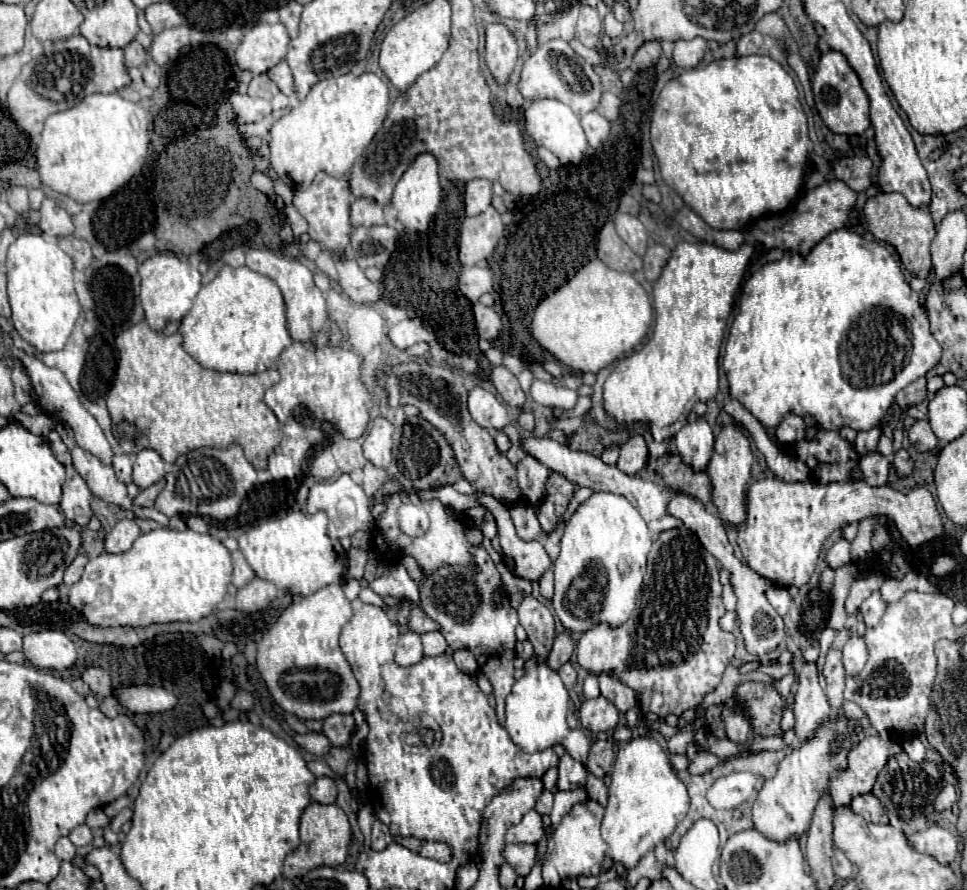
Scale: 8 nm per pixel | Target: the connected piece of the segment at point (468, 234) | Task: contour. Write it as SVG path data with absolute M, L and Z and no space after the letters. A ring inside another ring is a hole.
M489 206L479 216L465 218L459 230L459 260L465 266L475 266L487 260L499 238L503 236L505 224L501 222L499 212Z

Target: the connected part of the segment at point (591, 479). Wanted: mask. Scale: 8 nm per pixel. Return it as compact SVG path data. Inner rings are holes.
M527 436L527 438L519 438L521 448L525 450L525 454L535 456L535 460L539 460L541 464L547 464L547 468L551 468L551 472L563 474L567 480L571 480L577 486L585 486L591 488L595 492L603 490L603 492L613 492L613 494L621 494L625 496L643 516L643 520L647 522L649 530L653 534L661 534L665 530L671 528L679 528L681 522L669 514L665 514L665 506L669 502L669 498L673 496L671 490L655 486L651 480L639 478L639 476L629 476L625 472L621 472L617 466L607 466L599 456L595 456L593 452L583 452L583 450L573 450L569 448L569 444L561 444L553 438L535 438L535 436Z

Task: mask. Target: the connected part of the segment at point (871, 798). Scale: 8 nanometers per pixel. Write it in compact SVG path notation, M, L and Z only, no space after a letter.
M875 794L855 796L855 800L851 800L851 808L853 808L853 812L861 814L869 822L877 822L877 824L887 824L889 822L887 814L885 814L885 808L881 806L881 802Z

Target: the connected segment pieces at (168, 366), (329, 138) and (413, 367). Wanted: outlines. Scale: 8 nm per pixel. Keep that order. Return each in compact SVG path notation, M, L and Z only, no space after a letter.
M139 322L123 330L115 338L119 350L119 366L113 388L107 396L107 408L111 414L111 432L119 446L127 454L137 454L145 448L153 448L165 462L175 462L189 450L211 446L227 448L231 442L245 450L249 462L261 470L267 468L267 456L279 446L281 430L275 414L263 402L263 394L269 388L269 374L223 374L197 364L183 348L183 340L163 340L161 332Z
M353 72L317 82L305 100L291 108L283 118L279 118L271 128L271 166L281 176L287 174L299 188L311 184L317 172L327 172L335 178L349 174L353 162L363 154L373 136L383 126L383 120L389 110L389 88L373 72L363 72L355 76Z
M409 362L395 366L387 374L385 390L389 394L391 406L413 404L421 410L421 416L427 422L431 422L435 428L441 430L441 434L453 446L463 476L471 482L473 488L495 496L499 502L507 506L519 502L521 492L515 480L515 466L497 450L493 436L485 428L475 424L475 420L471 418L467 410L467 390L463 386L461 376L453 374L453 370L449 368L431 366L427 362Z

